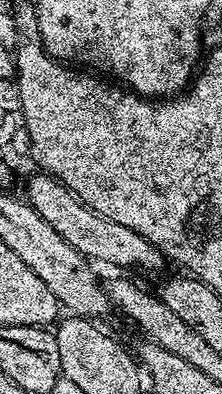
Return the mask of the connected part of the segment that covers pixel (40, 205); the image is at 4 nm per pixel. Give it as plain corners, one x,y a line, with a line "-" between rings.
36,171
33,174
28,181
28,204
34,207
34,211
38,211
38,215
42,215
42,219
46,219
46,223
50,223
50,227
54,227
54,231
58,231
58,235
62,235
62,239
66,239
66,243
70,243
70,247
74,247
74,251
93,263
101,261
104,265
117,265
120,271
141,269
144,273
156,273
166,265
166,259
158,251
158,247
138,235
138,231
99,217
97,213
87,209
65,185
47,173

